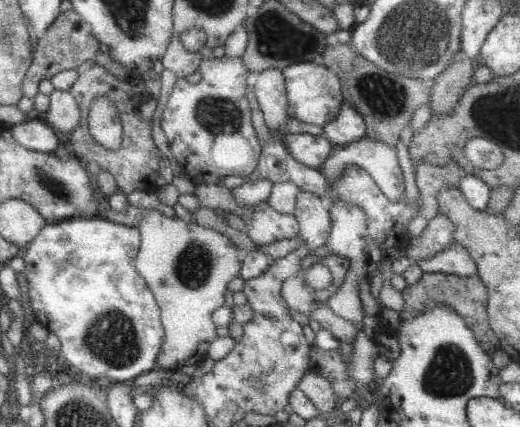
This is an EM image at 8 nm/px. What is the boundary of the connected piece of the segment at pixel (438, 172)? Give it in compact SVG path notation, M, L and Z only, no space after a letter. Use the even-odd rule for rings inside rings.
M417 161L414 168L414 179L419 196L419 200L415 202L418 214L424 218L433 216L438 210L438 204L434 199L437 189L441 189L443 185L459 186L461 174L455 161L449 161L441 166Z

